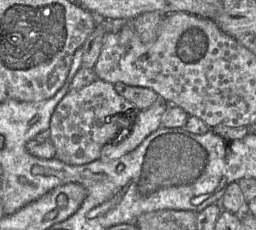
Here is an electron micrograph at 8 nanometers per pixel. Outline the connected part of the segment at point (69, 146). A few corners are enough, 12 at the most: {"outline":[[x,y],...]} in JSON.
{"outline":[[101,79],[69,90],[51,117],[55,158],[99,159],[136,105]]}

